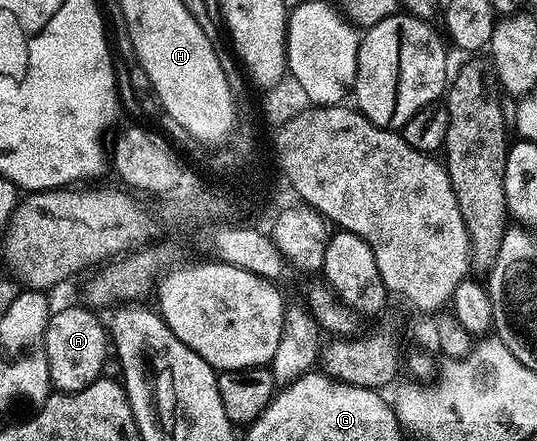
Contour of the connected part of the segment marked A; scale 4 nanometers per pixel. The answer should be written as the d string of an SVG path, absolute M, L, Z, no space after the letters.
M90 307L63 308L52 311L47 329L45 330L45 350L49 362L49 374L52 385L60 392L80 392L85 390L94 380L103 376L103 367L109 357L109 332L105 324L98 320L96 313Z

